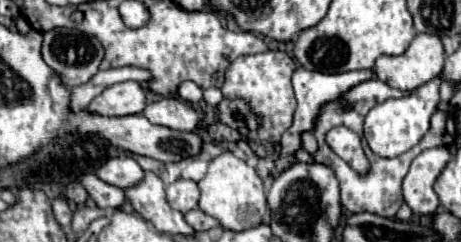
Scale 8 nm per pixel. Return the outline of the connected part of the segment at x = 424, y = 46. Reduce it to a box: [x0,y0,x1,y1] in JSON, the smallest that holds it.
[374,33,444,91]

